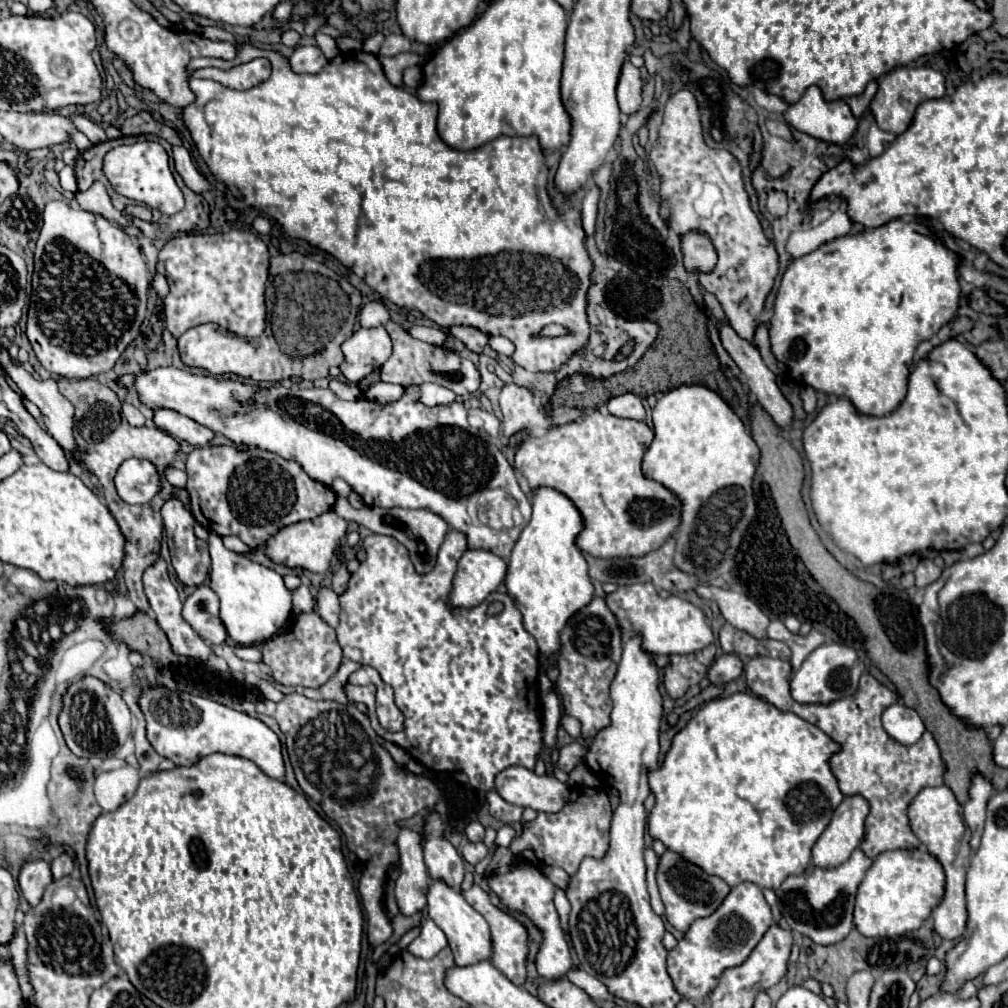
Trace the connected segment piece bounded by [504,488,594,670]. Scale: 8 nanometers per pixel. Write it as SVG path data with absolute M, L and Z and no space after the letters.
M538 488L532 496L532 518L522 530L518 542L512 548L512 556L506 570L506 590L508 596L514 600L516 608L524 616L524 628L536 638L542 658L542 668L548 670L552 664L556 664L560 654L560 632L568 624L568 620L584 606L588 606L594 598L594 586L588 576L588 564L582 556L582 552L576 546L576 536L582 530L582 516L574 508L574 504L560 492L552 488Z

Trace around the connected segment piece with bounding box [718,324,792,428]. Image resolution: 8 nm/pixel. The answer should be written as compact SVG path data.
M730 324L718 326L718 334L720 334L720 340L722 340L722 346L726 348L726 352L730 354L730 358L738 364L738 368L740 368L740 370L742 370L742 374L746 376L746 382L748 382L748 386L750 386L752 394L756 396L758 404L760 404L760 406L762 406L762 408L772 416L772 420L774 420L778 426L788 428L788 426L792 424L792 408L790 408L788 400L782 396L780 388L776 386L776 374L774 374L774 372L764 364L764 360L762 360L762 356L760 356L760 352L758 352L758 348L756 348L754 344L750 344L748 340L740 338L740 336L734 332L734 328L732 328Z

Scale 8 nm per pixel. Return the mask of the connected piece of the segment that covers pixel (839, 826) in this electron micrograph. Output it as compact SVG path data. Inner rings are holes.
M862 796L844 798L834 816L812 848L812 862L818 868L836 868L860 846L864 838L864 818L868 802Z

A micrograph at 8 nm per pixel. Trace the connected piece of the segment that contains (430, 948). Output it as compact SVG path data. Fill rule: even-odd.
M426 918L424 924L422 924L420 936L418 936L416 940L412 940L406 950L408 950L410 954L418 956L418 958L432 958L432 956L436 956L446 944L448 944L448 940L446 940L444 932L442 932L430 918Z

